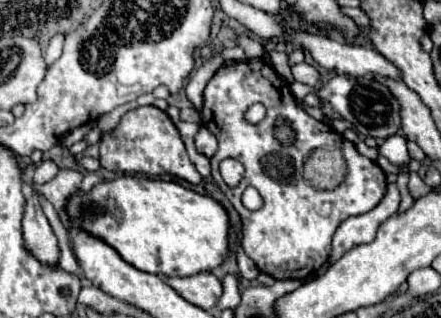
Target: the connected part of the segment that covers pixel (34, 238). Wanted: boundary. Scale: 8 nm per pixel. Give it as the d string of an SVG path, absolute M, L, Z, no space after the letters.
M34 192L34 198L26 200L26 212L24 212L24 248L42 264L46 266L58 266L60 260L60 248L58 240L38 204L38 194Z

